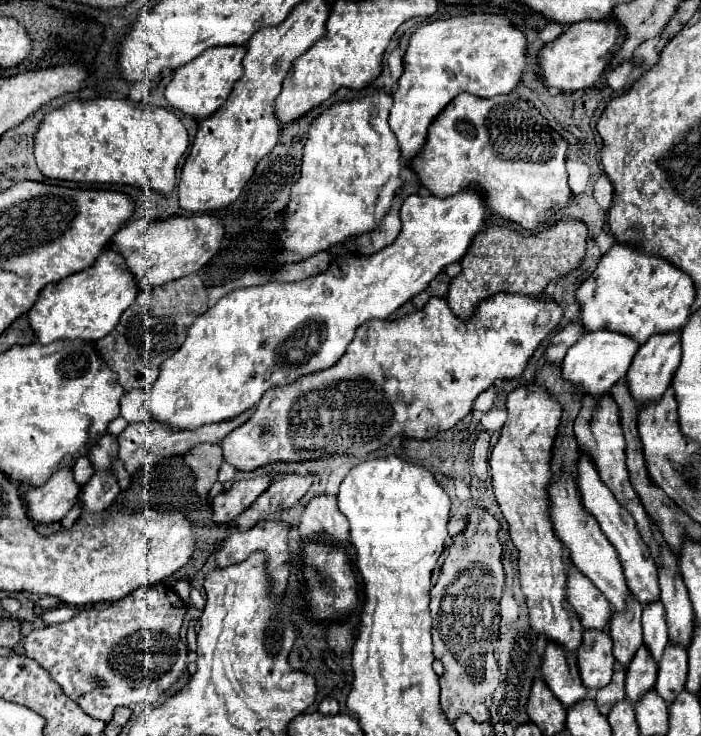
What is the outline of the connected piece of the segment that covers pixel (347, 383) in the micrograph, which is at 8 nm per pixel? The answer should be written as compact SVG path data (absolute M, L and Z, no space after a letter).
M499 293L483 301L469 321L459 321L447 301L437 297L429 299L423 311L409 313L397 321L371 319L357 329L345 355L333 367L303 375L299 381L285 385L285 389L271 389L271 393L265 393L249 421L233 429L221 441L223 457L239 471L255 471L269 463L315 461L327 455L351 455L361 459L393 437L431 439L469 415L477 395L489 389L495 379L519 377L533 351L551 329L557 327L559 319L561 307L555 301L511 293Z

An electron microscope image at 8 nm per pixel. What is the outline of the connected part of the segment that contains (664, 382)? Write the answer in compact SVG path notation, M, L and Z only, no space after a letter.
M681 331L675 333L655 333L643 343L627 371L627 383L633 399L639 403L639 407L659 401L659 397L665 393L665 389L671 385L673 375L681 363Z

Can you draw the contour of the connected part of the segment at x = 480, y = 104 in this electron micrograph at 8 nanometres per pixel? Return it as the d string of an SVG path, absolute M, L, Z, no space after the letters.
M461 93L431 123L425 149L413 159L411 169L435 197L447 199L459 189L479 189L493 215L535 231L573 197L567 183L565 151L567 141L549 127L535 107L513 93L493 99Z

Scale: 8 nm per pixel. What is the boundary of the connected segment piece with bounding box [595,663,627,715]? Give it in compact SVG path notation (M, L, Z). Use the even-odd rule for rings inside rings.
M615 663L615 673L611 679L611 685L597 689L595 701L597 701L597 707L603 715L607 715L615 703L625 699L625 671L627 671L625 665Z

